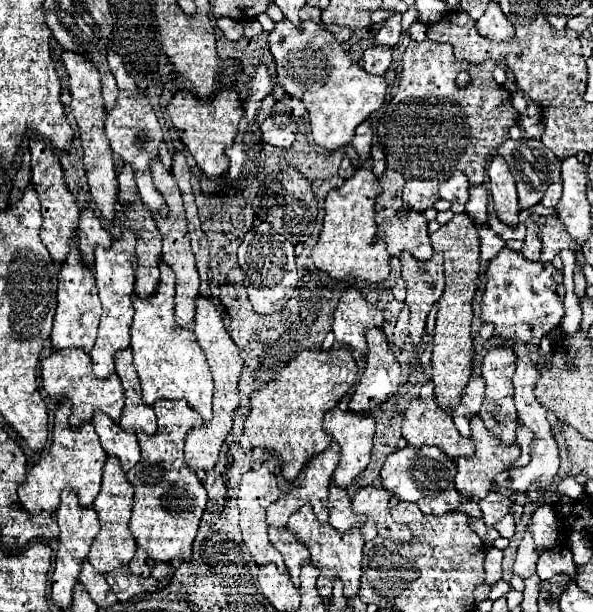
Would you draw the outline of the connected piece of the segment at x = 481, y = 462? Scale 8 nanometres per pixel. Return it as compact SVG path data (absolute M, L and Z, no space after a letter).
M479 414L471 416L471 438L475 442L475 454L471 458L457 458L457 476L455 476L455 486L459 494L471 496L471 498L485 498L489 494L489 486L493 484L493 478L507 470L511 460L519 458L519 446L517 444L505 444L499 438L495 438L479 418Z

